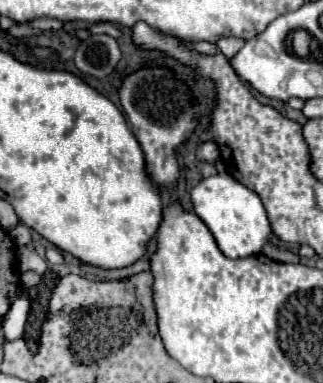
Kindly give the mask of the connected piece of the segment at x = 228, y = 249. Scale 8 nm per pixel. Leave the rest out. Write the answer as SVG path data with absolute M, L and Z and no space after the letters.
M217 173L207 179L201 179L191 189L191 203L193 213L207 225L207 229L215 237L217 247L225 257L237 259L257 255L263 249L267 237L271 235L267 213L263 209L259 195L241 185L239 181L235 181L227 173Z

